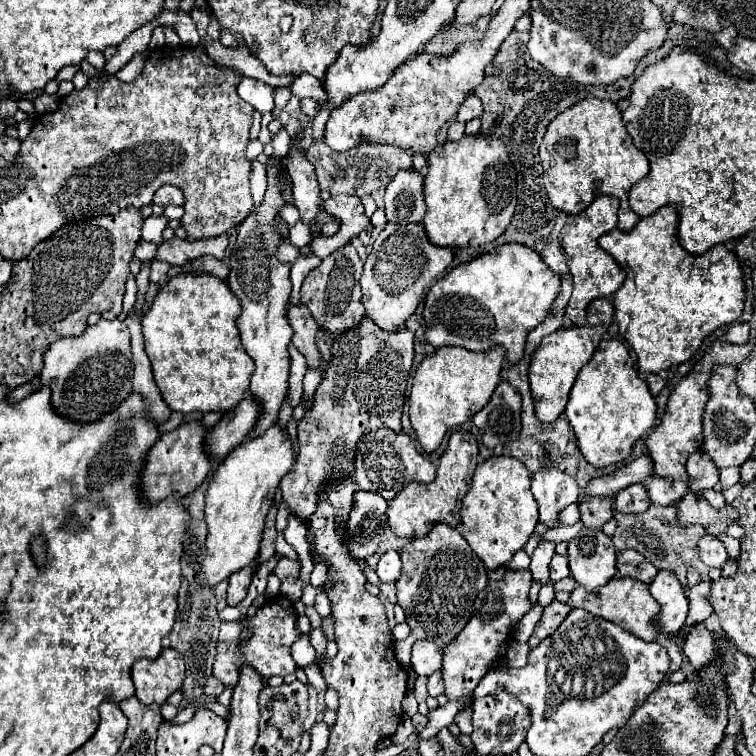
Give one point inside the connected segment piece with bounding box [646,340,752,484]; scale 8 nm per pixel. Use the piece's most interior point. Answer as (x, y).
(680, 434)

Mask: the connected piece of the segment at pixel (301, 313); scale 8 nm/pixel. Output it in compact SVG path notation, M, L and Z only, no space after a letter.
M292 304L288 308L288 322L294 330L292 344L306 358L310 368L318 368L320 366L320 352L316 346L316 332L320 330L318 322L308 312L308 308L302 304Z

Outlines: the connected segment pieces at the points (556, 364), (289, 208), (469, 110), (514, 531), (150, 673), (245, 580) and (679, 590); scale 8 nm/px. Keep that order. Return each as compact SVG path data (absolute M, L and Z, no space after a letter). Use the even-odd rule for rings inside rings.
M596 298L588 306L588 320L584 326L574 326L568 330L556 330L554 334L548 334L542 340L542 346L538 346L538 350L532 354L530 370L528 370L530 390L536 406L536 416L542 422L554 422L560 416L560 412L566 408L570 388L574 386L580 368L592 358L602 336L612 324L612 318L614 318L612 302L608 298Z
M286 204L286 206L280 210L279 215L282 216L282 219L287 222L289 227L294 226L301 220L299 210L294 206L294 204Z
M470 94L470 96L462 102L462 106L460 106L458 114L456 114L456 120L460 120L460 122L468 122L468 120L472 120L472 118L478 118L480 112L482 112L482 104L480 104L480 100L478 100L474 94Z
M490 456L476 466L472 488L462 500L460 530L470 548L478 554L488 570L506 566L522 550L538 522L538 506L530 492L530 472L526 466L508 456Z
M164 648L156 660L140 658L132 668L136 698L142 704L164 704L184 682L184 658L174 648Z
M244 566L242 570L234 572L228 580L230 580L230 586L228 586L228 604L230 606L238 606L244 600L246 592L248 592L248 584L252 580L252 568Z
M660 570L650 584L650 594L660 604L658 626L664 634L678 634L688 616L688 598L680 580L670 570Z

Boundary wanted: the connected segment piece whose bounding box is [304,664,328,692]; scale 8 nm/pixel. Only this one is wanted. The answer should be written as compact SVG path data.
M316 664L306 666L306 668L304 668L304 672L306 672L306 676L308 676L308 682L310 682L318 692L322 692L322 690L326 690L326 688L328 688L328 686L326 686L326 682L324 682L324 678L322 678L322 674L320 674L320 668L318 668Z

